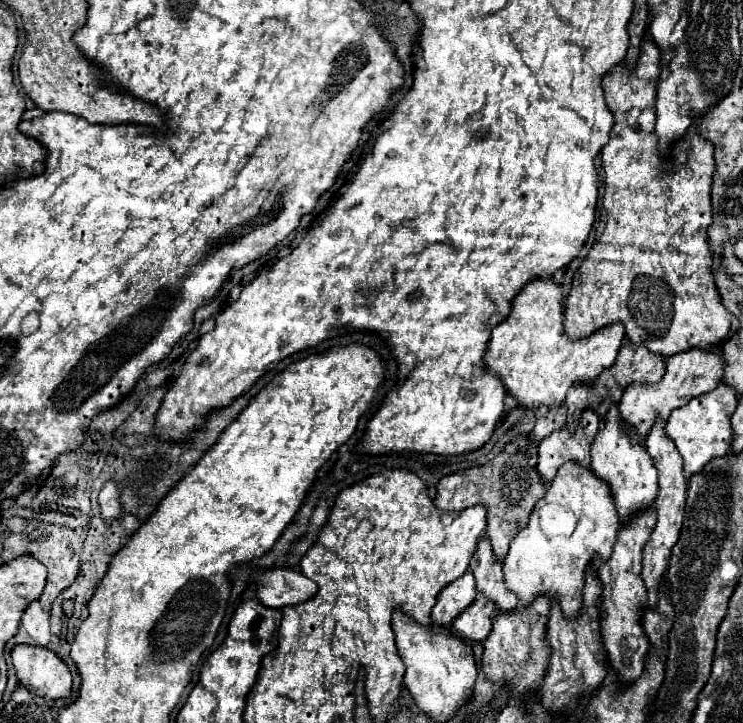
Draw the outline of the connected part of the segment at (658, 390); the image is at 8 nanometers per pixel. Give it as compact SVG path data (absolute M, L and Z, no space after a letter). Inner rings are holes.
M691 347L689 351L681 351L667 361L667 371L659 383L655 383L655 385L653 383L645 383L645 385L633 383L625 389L625 395L621 397L621 403L619 403L621 417L637 429L641 439L645 439L649 429L653 427L657 415L667 419L673 409L683 407L689 399L713 391L721 383L723 371L725 371L725 359L715 349L705 351L699 347Z

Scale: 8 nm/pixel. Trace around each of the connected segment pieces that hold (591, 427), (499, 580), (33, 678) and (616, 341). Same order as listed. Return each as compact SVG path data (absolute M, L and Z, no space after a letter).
M587 409L577 423L577 429L571 433L567 425L555 429L549 437L539 443L539 461L537 469L543 481L551 481L561 463L575 459L581 465L589 465L589 447L593 443L593 435L597 433L601 419L593 409Z
M489 537L479 539L477 551L471 559L471 571L475 575L477 591L481 591L485 597L489 597L499 611L513 611L519 605L519 599L513 591L505 587L505 577L501 569L501 561L495 559L491 551Z
M15 645L11 659L19 683L31 693L49 699L67 697L71 693L69 667L51 649L35 645Z
M551 275L539 277L521 289L513 301L509 317L491 333L489 349L485 353L487 371L499 375L507 393L511 393L523 407L561 405L567 389L575 381L593 381L605 367L615 363L617 351L625 339L623 323L605 325L589 337L573 341L565 335L563 317L563 285Z

